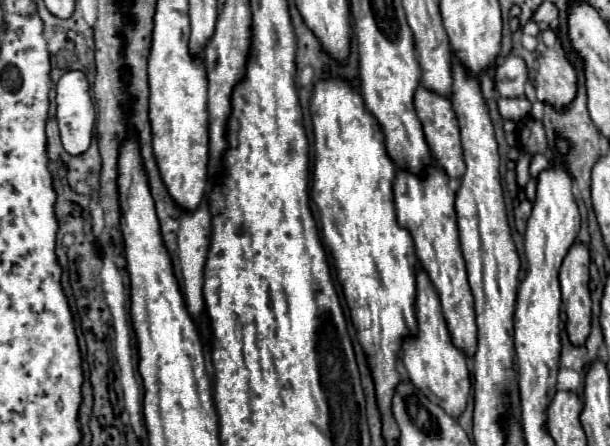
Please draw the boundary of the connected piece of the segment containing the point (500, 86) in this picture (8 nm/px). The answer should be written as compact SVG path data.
M509 53L501 65L495 67L495 89L501 97L523 97L527 81L527 67L519 55Z

